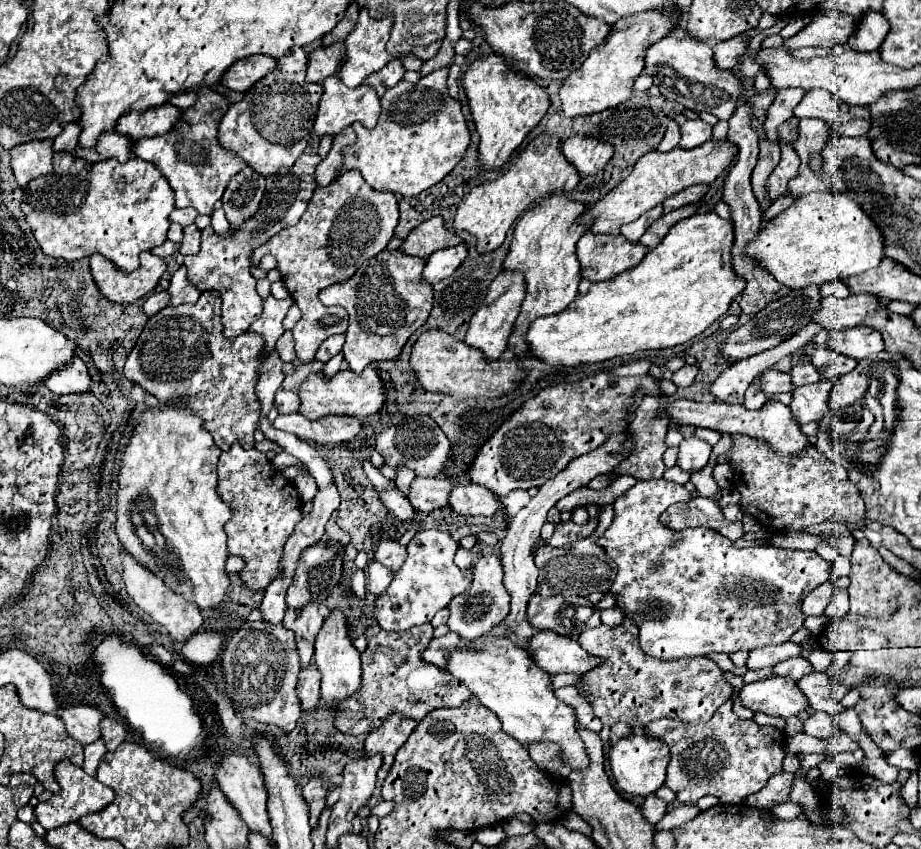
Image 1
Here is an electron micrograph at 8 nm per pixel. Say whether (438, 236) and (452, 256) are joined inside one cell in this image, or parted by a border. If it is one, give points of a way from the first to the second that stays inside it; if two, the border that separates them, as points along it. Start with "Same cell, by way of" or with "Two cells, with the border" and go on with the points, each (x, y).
Two cells, with the border (426, 258), (429, 257), (429, 255), (435, 253), (435, 251), (440, 251), (441, 249), (446, 249), (447, 247), (452, 247), (462, 242)

